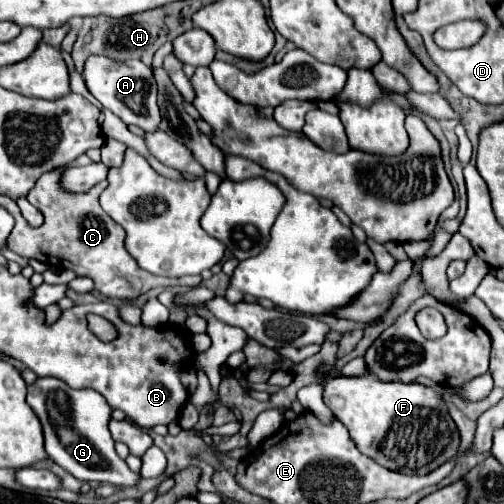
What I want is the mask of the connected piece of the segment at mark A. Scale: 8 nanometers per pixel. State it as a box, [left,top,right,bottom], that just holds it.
[83,56,161,132]

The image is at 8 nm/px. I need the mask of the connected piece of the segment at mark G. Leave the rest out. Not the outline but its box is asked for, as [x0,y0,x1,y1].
[27,378,139,486]

